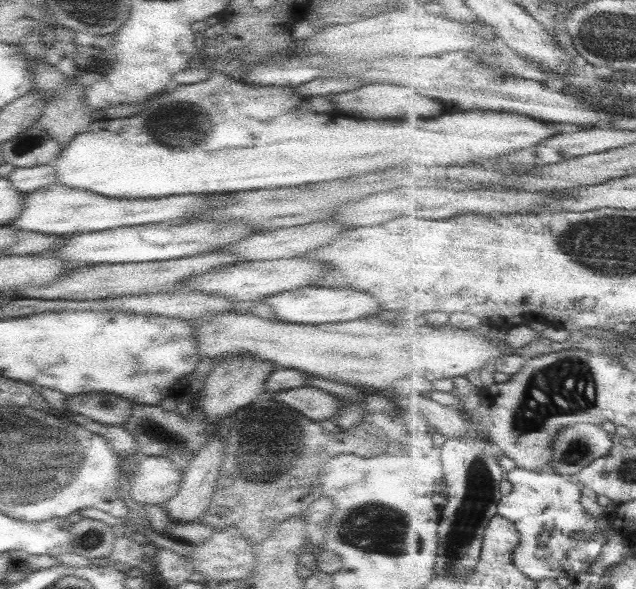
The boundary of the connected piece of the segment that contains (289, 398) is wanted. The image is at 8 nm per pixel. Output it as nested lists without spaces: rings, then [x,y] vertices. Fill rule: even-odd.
[[[302,384],[299,387],[272,393],[271,396],[314,421],[333,417],[341,409],[336,395],[312,385]]]

